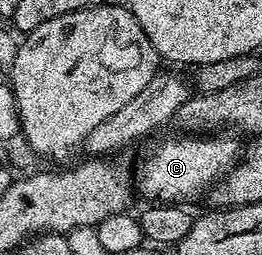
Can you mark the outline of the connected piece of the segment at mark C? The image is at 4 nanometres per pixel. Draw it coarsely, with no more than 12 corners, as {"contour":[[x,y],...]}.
{"contour":[[229,136],[165,138],[135,170],[153,204],[197,198],[239,157]]}

